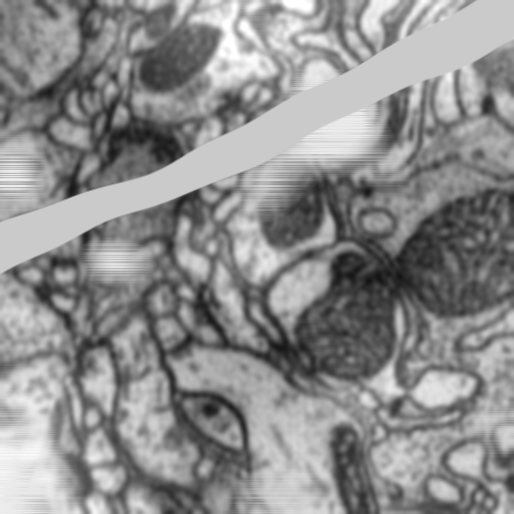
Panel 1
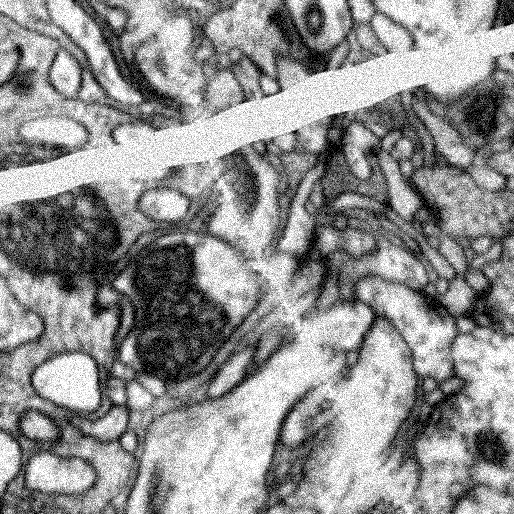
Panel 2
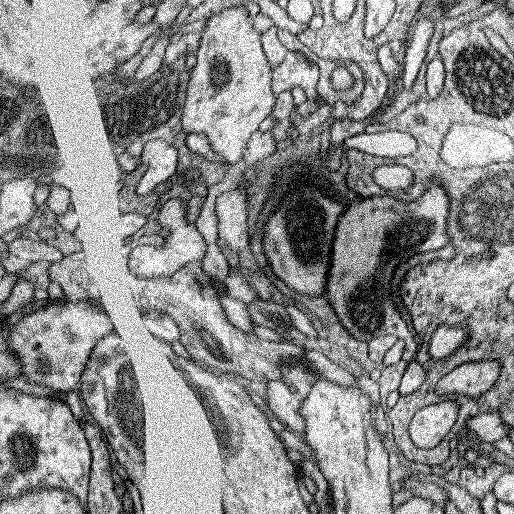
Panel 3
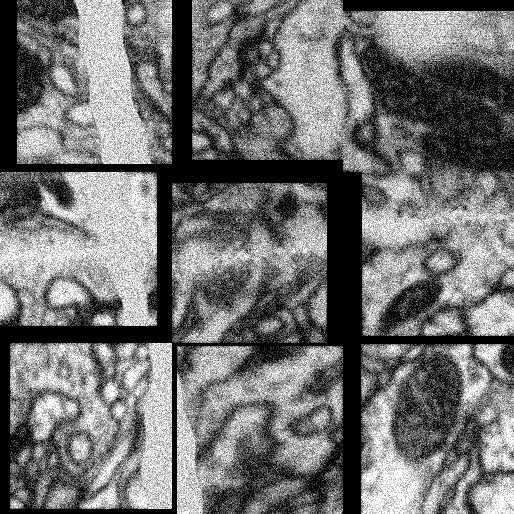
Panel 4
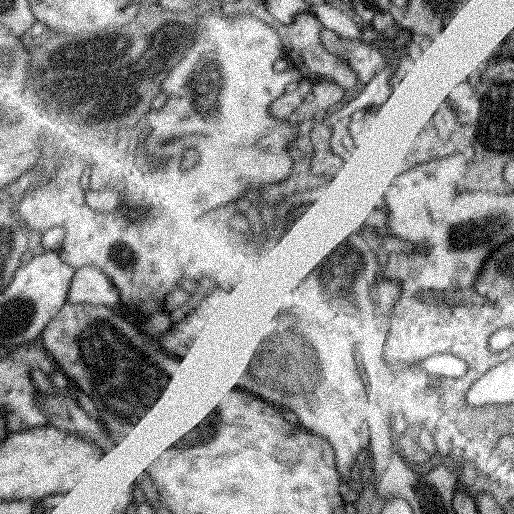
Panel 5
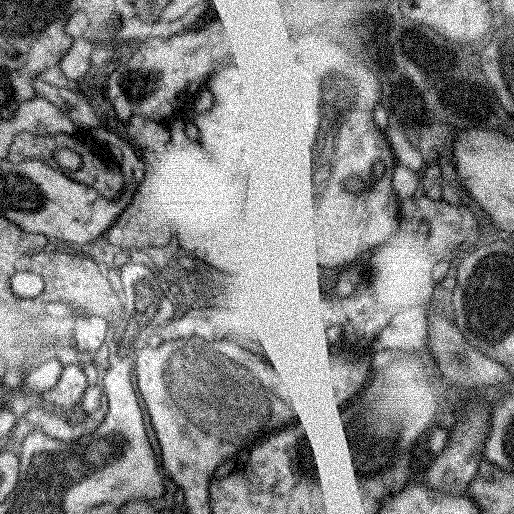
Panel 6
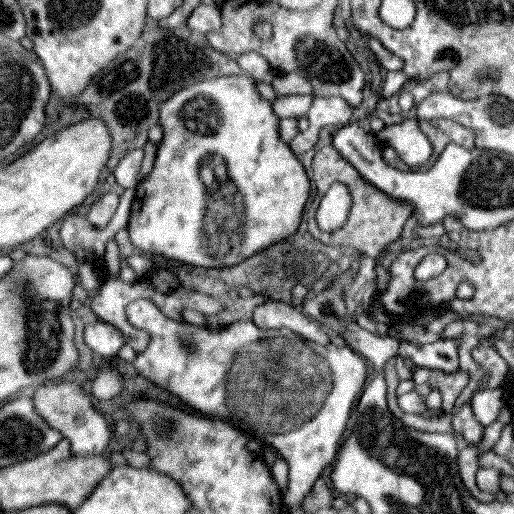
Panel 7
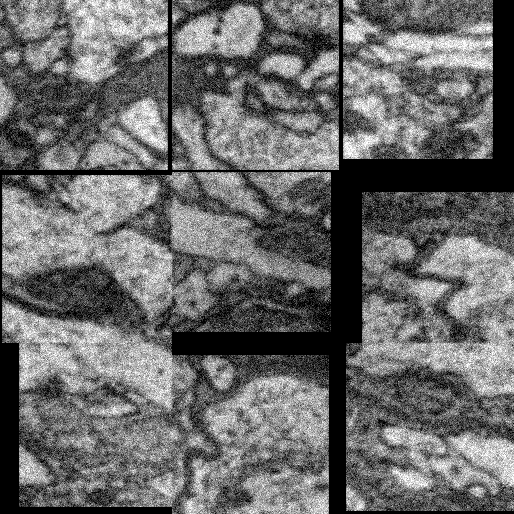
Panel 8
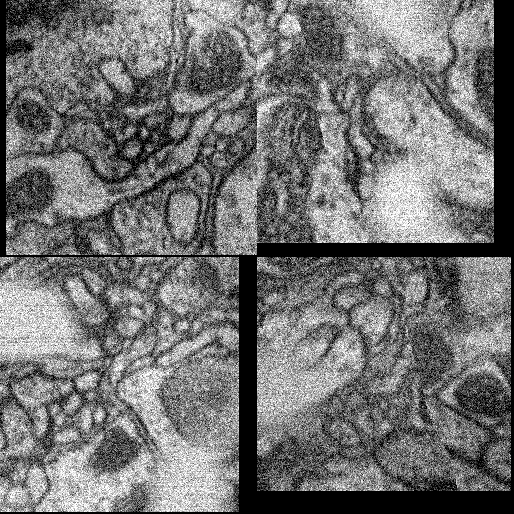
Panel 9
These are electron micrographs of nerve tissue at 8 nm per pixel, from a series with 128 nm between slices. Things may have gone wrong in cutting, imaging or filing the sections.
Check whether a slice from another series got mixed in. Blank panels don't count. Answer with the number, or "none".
8

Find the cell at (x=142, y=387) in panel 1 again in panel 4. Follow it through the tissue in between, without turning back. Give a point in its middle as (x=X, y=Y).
(x=404, y=435)

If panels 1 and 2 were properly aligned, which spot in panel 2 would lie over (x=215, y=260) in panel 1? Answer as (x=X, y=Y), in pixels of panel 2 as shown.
(x=302, y=211)

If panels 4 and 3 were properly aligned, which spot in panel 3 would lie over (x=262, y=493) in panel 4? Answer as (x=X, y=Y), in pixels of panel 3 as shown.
(x=332, y=481)

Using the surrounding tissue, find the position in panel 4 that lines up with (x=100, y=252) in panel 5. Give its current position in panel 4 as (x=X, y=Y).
(x=450, y=291)

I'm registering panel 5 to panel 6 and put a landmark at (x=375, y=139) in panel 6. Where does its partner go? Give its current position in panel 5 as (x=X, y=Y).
(x=161, y=117)

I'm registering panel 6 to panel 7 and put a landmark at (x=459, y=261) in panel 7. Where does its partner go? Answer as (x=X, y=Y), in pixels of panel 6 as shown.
(x=36, y=258)

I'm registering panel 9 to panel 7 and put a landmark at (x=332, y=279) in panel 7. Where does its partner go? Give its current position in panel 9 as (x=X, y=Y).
(x=167, y=295)

